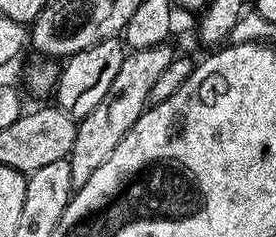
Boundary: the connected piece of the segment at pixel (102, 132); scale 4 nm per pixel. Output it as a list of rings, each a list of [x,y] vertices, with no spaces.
[[[164,43],[153,47],[145,47],[144,50],[132,49],[124,56],[117,75],[113,78],[113,84],[109,86],[109,91],[101,98],[101,103],[89,111],[76,124],[75,138],[71,148],[71,156],[66,158],[69,163],[69,171],[73,171],[73,190],[80,189],[85,183],[89,183],[89,175],[117,151],[117,143],[125,139],[127,132],[137,123],[137,119],[148,108],[153,83],[157,83],[157,78],[173,63],[177,56],[176,50],[170,49],[170,44]]]

